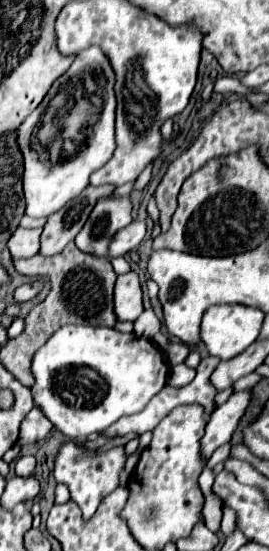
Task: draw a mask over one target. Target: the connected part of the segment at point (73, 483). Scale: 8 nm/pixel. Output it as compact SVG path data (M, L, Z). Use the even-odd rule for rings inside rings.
M69 441L61 447L55 461L55 479L57 483L65 483L71 493L71 501L75 501L83 513L83 519L89 521L97 511L99 503L119 485L119 471L125 467L125 451L111 449L105 455L93 455L93 451L79 445L79 441Z

